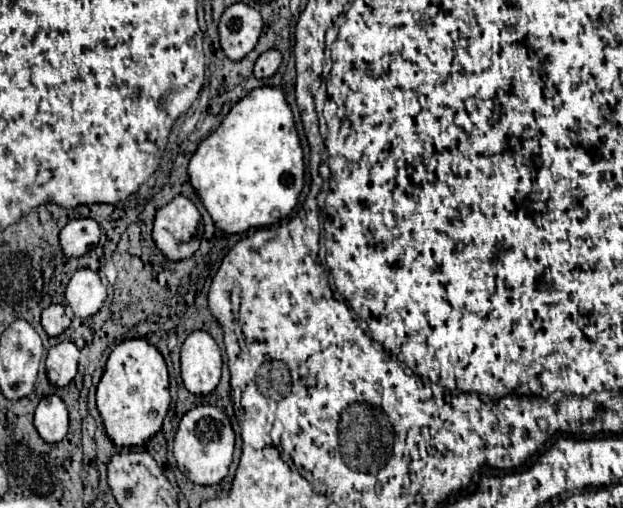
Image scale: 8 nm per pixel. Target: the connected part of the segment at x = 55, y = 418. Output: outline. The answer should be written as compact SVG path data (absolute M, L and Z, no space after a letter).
M58 396L42 398L34 412L34 426L44 442L60 442L68 432L68 410L64 402Z

